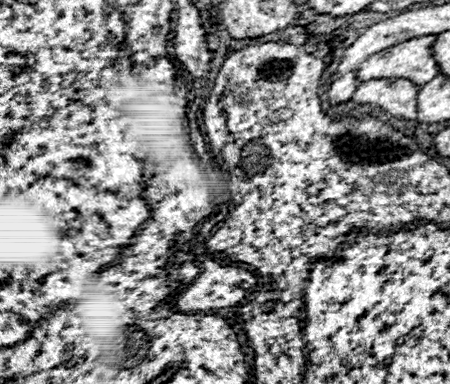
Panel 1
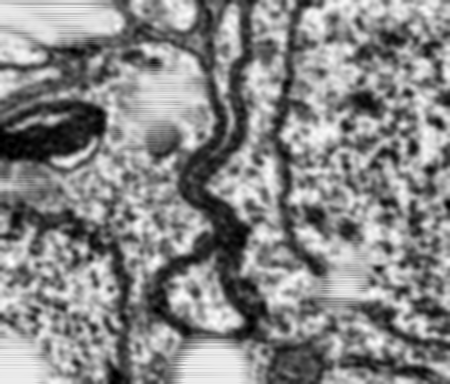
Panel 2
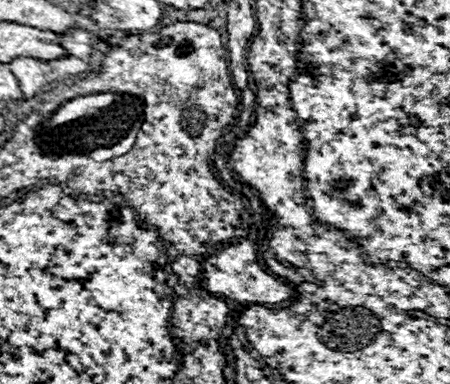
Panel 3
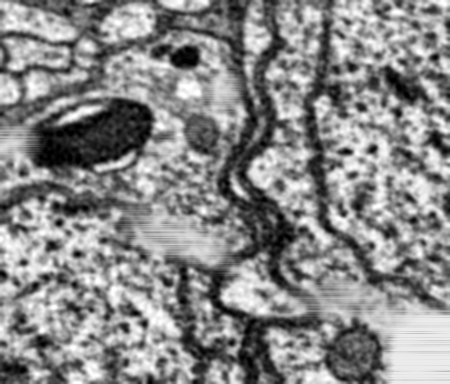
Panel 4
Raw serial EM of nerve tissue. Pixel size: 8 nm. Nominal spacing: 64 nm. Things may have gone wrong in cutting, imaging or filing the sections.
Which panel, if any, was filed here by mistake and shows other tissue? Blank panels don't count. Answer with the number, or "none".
none

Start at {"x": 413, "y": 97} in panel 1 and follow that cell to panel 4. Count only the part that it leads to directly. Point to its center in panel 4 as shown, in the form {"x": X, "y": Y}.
{"x": 37, "y": 85}

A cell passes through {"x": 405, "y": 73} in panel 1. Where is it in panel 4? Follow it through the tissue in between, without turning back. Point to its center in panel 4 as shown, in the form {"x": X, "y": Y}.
{"x": 24, "y": 53}

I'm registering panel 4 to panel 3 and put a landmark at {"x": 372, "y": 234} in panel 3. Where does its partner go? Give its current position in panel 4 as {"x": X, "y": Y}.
{"x": 381, "y": 250}

